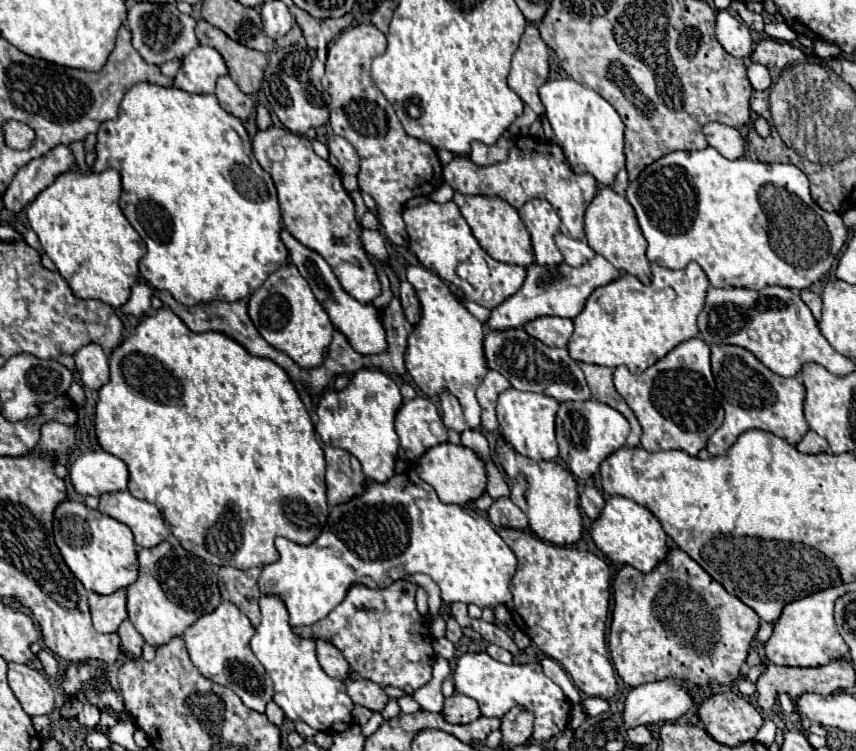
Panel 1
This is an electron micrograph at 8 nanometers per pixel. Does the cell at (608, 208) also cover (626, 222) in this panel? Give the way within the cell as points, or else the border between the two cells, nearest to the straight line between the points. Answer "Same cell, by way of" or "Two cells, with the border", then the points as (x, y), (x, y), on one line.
Same cell, by way of (629, 219)

